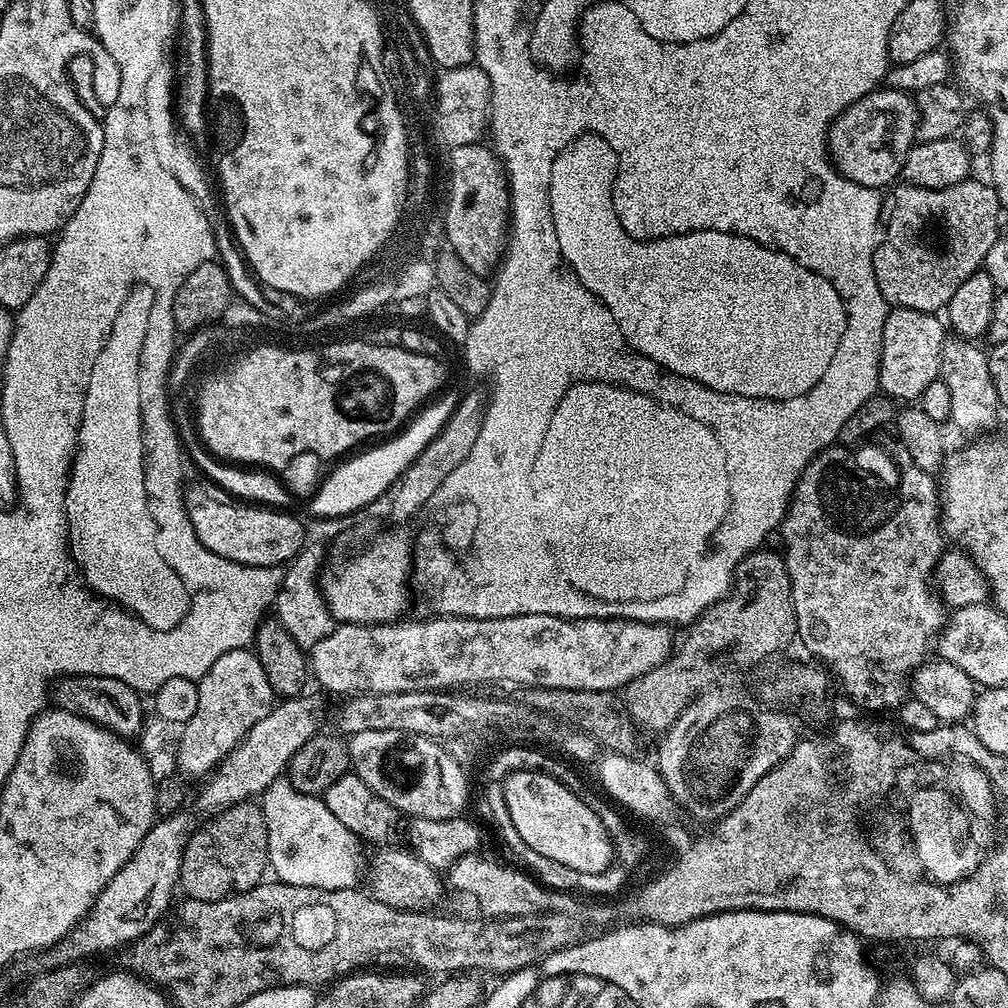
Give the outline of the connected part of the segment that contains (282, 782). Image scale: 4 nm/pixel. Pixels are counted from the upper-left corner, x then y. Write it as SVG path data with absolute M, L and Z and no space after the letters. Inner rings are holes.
M283 776L278 777L261 795L260 805L266 820L269 867L271 871L274 870L279 883L320 889L320 880L324 880L324 889L332 891L344 891L357 885L352 876L360 878L362 874L359 839L331 814L321 797L304 795L294 790L291 782Z

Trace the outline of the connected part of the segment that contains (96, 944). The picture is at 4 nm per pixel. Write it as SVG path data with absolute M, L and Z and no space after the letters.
M187 810L157 819L126 866L122 866L122 870L118 870L118 874L114 874L114 878L110 878L107 886L98 893L86 919L55 945L54 953L60 959L57 961L80 962L88 958L84 956L96 956L111 948L123 949L133 940L145 936L173 903L172 891L177 891L180 883L182 854L193 828L192 816Z

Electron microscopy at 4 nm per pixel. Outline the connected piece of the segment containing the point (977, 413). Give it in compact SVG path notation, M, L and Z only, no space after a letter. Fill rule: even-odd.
M955 334L945 337L940 359L939 379L949 387L951 402L951 423L968 434L978 434L990 429L1000 414L997 391L989 372L987 353L978 349L975 343Z

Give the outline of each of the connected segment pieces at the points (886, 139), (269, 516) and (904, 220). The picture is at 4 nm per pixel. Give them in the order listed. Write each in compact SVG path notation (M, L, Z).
M884 86L854 102L841 113L840 117L828 125L828 154L836 166L836 171L841 172L848 180L858 182L863 188L884 190L901 175L904 159L908 157L908 151L911 150L917 136L918 108L913 97L907 91L896 91Z
M212 500L209 504L187 505L186 511L194 526L194 534L198 534L198 542L202 542L206 550L230 562L238 562L246 566L275 564L284 566L304 547L306 543L304 528L294 517L287 516L287 511L224 500Z
M969 178L949 188L923 188L900 182L887 195L880 205L878 221L879 227L884 227L884 233L876 248L871 249L878 290L892 308L939 313L947 309L950 298L954 298L954 290L958 290L958 286L962 286L962 282L966 282L970 274L979 272L984 267L986 254L990 246L994 246L994 238L1000 233L1002 223L998 194L991 183L984 181L983 184L980 180Z

